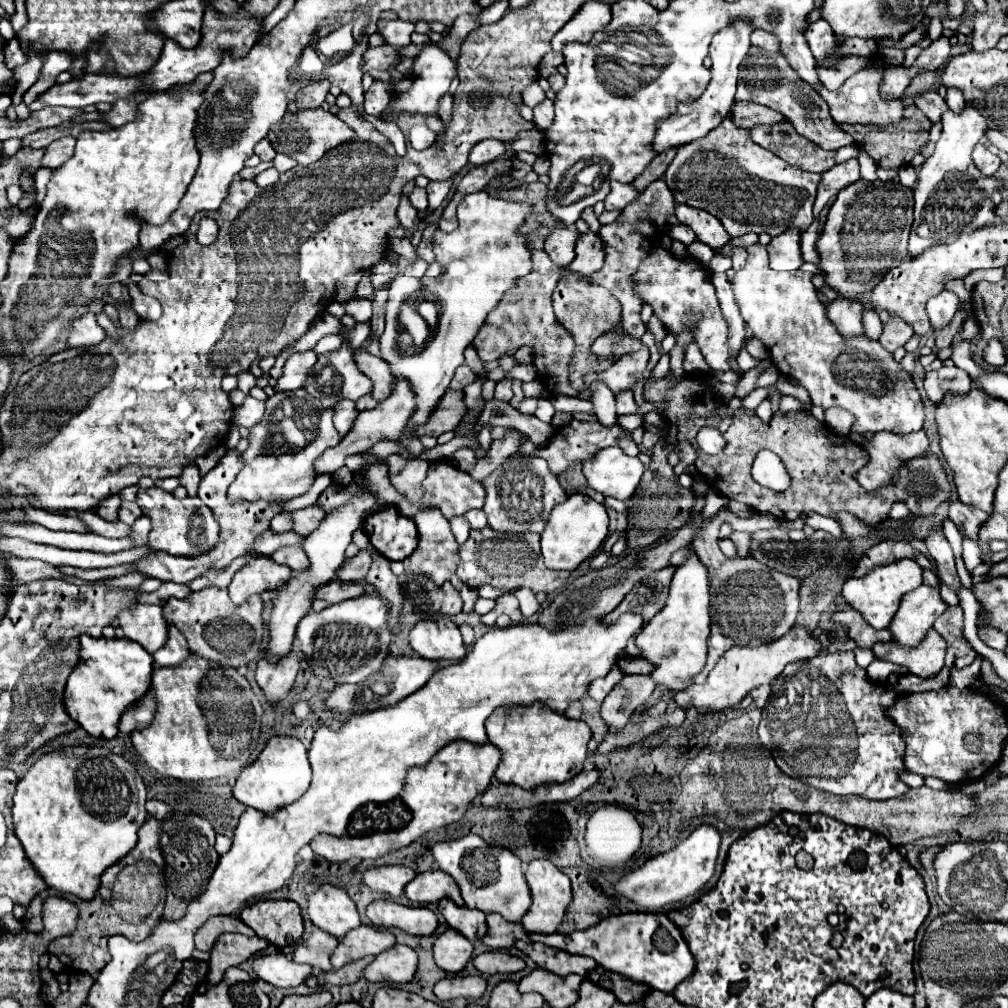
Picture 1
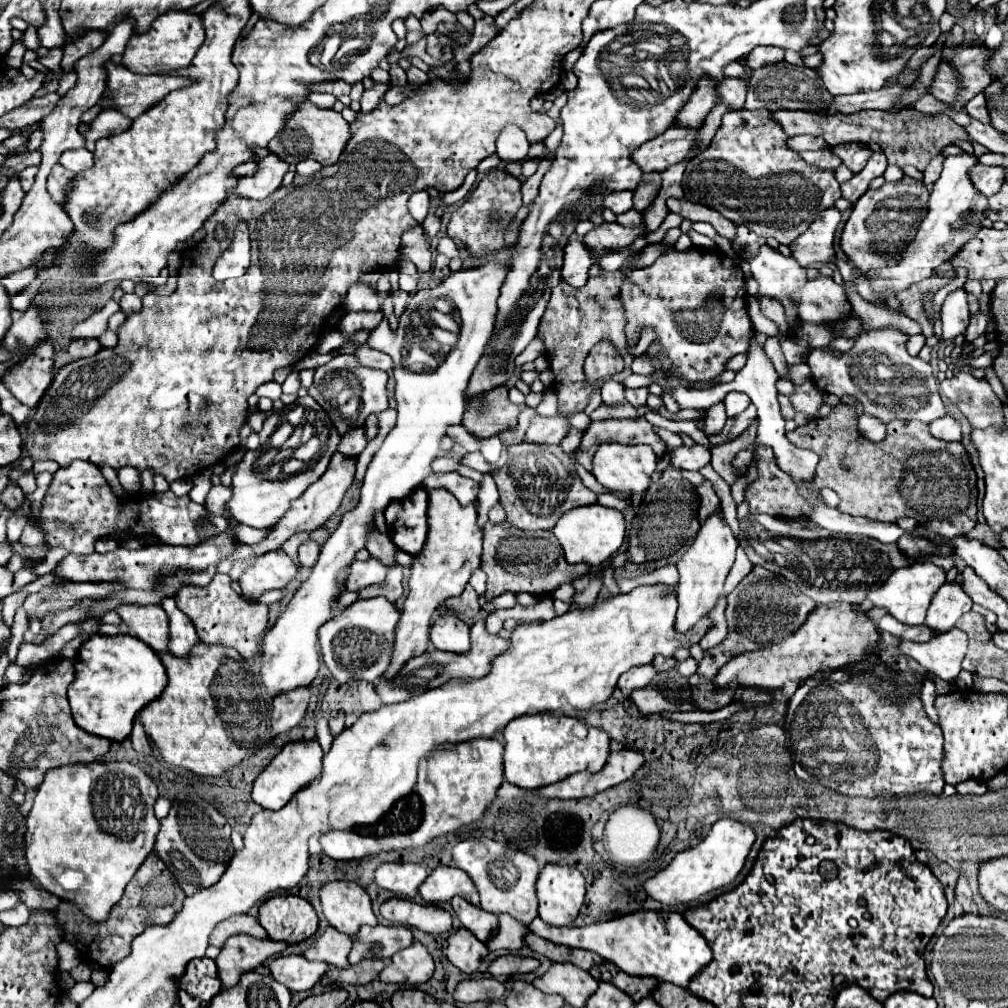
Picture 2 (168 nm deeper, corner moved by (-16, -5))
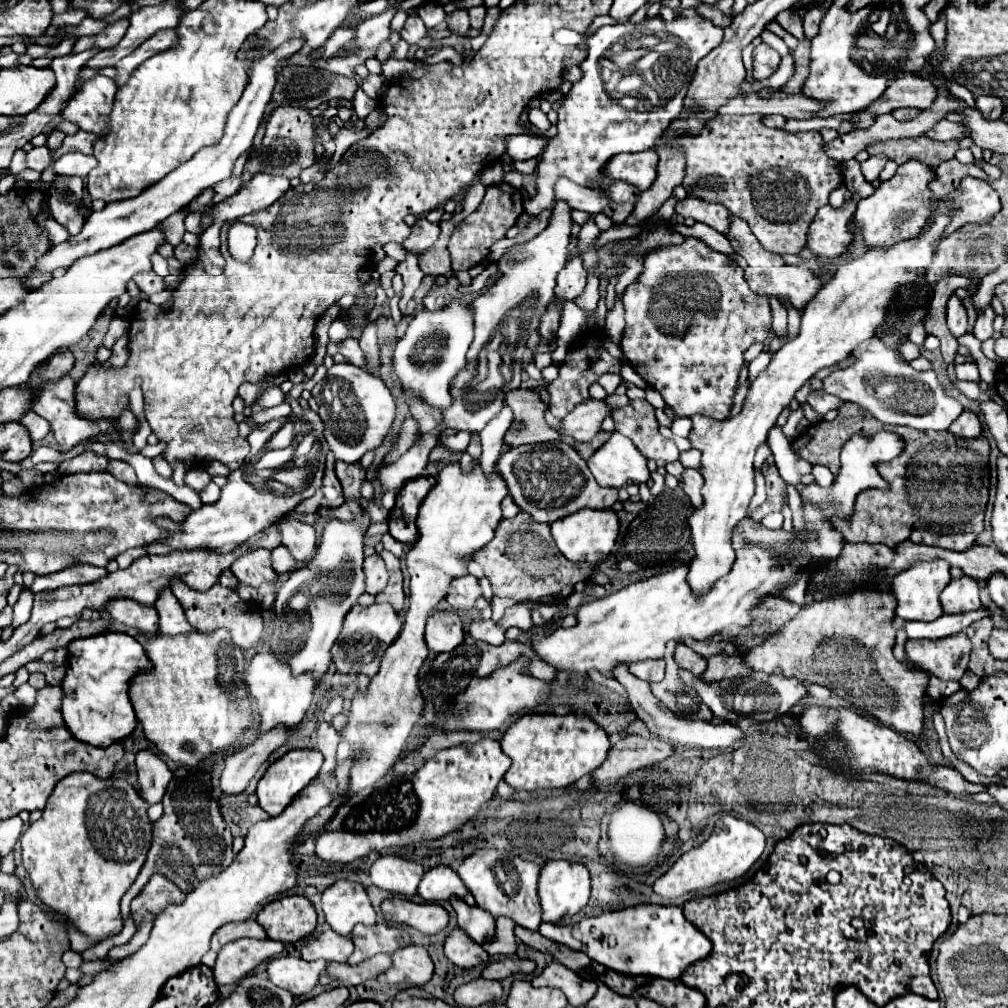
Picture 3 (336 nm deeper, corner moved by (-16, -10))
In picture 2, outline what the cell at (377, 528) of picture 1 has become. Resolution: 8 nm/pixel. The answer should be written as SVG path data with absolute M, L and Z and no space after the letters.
M416 489L404 501L394 501L384 511L386 525L394 545L410 555L420 553L426 543L428 531L428 493L424 489Z

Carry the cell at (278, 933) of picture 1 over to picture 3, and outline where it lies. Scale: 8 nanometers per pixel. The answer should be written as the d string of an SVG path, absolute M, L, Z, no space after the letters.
M284 896L260 910L258 924L272 940L298 942L312 934L316 926L316 910L308 898Z

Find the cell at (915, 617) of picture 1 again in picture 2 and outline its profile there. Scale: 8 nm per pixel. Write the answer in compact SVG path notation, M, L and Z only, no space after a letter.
M944 583L932 597L924 625L934 629L934 633L946 633L964 613L970 611L970 607L972 599L960 589L960 583Z

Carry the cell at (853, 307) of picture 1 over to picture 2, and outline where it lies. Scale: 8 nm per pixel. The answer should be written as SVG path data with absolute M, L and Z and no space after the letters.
M826 275L808 281L802 289L792 293L792 299L798 305L798 317L808 323L832 323L840 317L854 315L844 287Z

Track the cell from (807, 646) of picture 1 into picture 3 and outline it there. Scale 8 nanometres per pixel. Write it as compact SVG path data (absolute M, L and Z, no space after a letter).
M880 586L814 600L810 606L802 608L796 618L770 634L760 646L752 648L744 656L744 662L766 674L778 666L786 676L826 686L834 694L854 700L852 706L856 704L858 708L864 708L870 716L896 732L922 738L928 672L894 658L894 610L896 598L892 598L892 590Z

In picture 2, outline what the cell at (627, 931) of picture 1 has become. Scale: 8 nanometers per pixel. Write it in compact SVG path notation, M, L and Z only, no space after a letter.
M636 911L604 923L562 929L544 925L544 921L536 917L532 925L528 925L528 929L538 937L556 941L556 945L568 945L598 953L626 973L640 977L656 977L660 981L668 981L680 987L688 987L692 975L696 977L696 973L700 973L712 961L712 949L708 947L706 939L694 927L690 927L680 913L670 911Z

